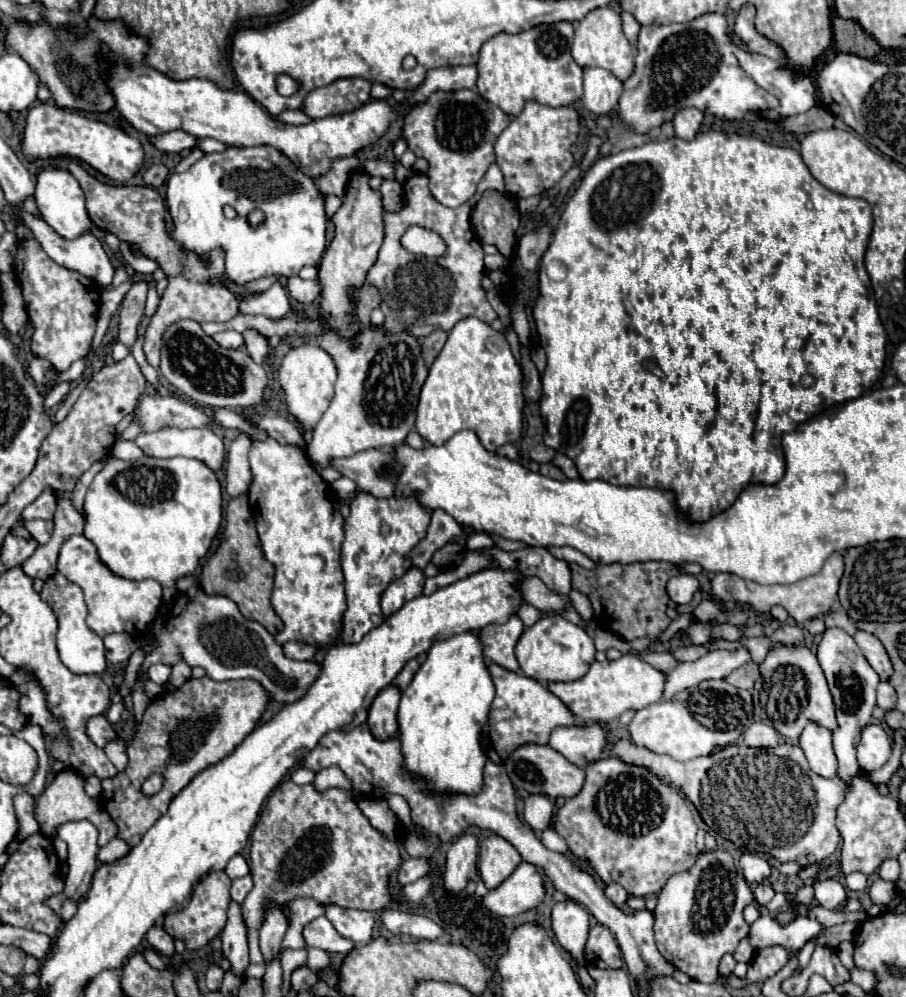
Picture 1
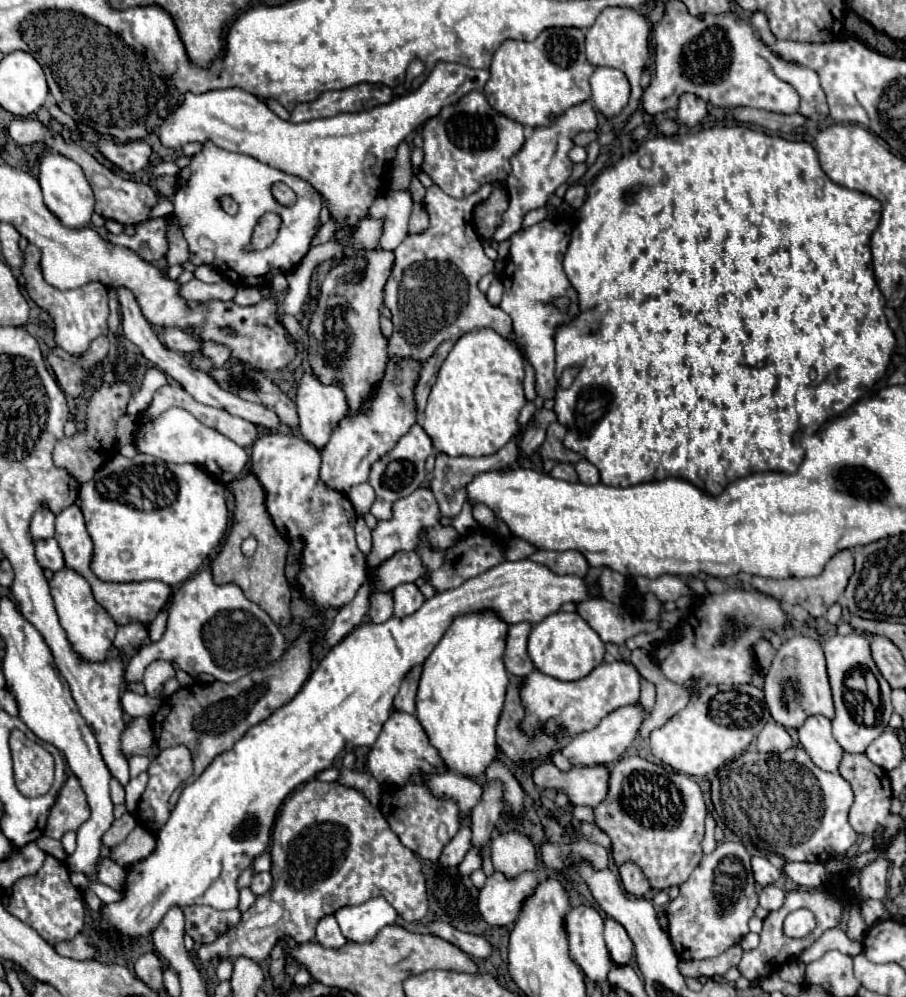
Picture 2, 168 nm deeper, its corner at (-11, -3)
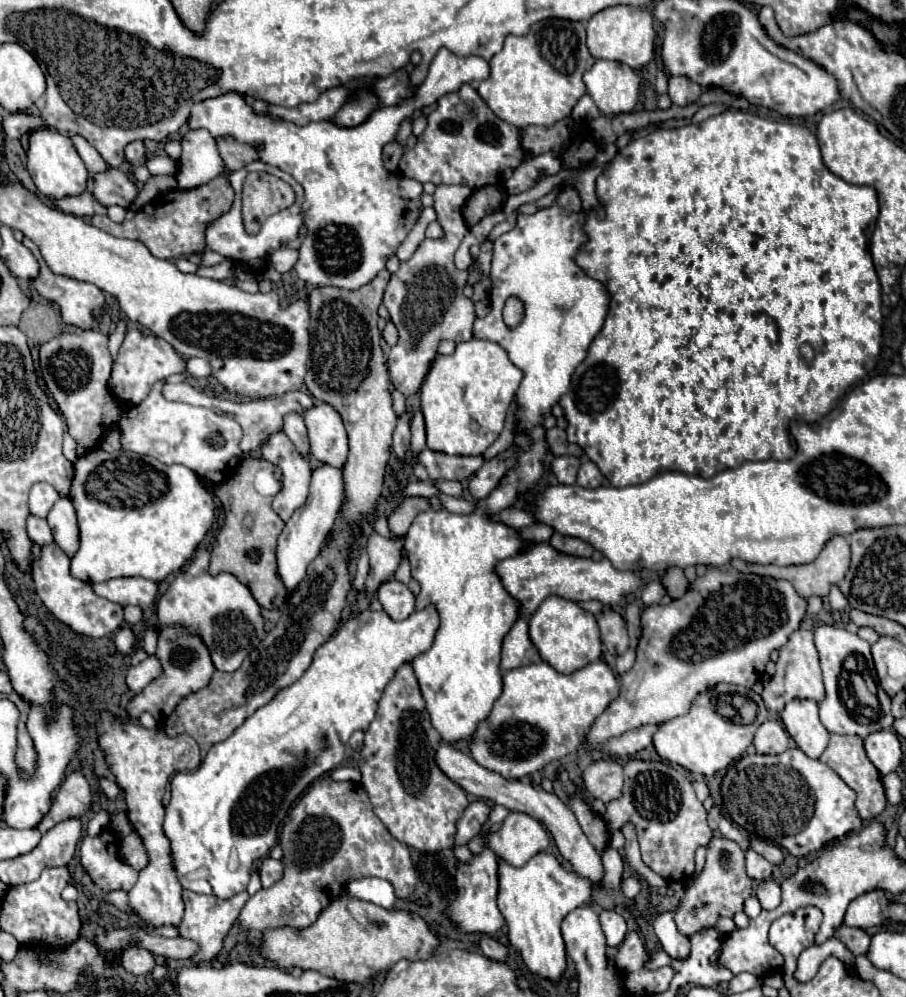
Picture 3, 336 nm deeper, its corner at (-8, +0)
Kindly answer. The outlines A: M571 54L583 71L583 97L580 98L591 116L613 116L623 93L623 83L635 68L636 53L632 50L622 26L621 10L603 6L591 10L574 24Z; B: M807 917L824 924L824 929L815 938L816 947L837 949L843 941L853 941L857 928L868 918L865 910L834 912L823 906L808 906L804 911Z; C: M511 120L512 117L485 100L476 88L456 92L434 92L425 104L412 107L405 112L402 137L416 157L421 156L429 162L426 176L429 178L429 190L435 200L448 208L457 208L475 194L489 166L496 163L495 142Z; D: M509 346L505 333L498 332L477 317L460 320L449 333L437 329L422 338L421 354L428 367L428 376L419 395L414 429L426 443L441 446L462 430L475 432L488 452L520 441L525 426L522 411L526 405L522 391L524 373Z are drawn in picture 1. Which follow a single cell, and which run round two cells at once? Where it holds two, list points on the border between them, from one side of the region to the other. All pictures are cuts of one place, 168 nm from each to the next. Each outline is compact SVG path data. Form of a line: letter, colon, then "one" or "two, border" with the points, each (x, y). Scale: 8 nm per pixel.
A: two, border (582, 69), (586, 66), (603, 67), (608, 69), (621, 82)
B: two, border (859, 923), (843, 922), (824, 928)
C: one
D: two, border (448, 333), (442, 347), (429, 367)

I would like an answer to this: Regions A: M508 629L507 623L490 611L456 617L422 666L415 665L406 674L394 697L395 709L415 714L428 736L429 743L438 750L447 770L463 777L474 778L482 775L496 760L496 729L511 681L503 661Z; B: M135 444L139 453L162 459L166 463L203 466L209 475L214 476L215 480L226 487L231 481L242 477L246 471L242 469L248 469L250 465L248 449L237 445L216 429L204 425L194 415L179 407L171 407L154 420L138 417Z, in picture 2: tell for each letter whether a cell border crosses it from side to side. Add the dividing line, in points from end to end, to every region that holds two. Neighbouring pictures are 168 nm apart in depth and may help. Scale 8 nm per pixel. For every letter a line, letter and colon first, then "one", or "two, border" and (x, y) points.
A: two, border (422, 666), (414, 698), (415, 713)
B: one

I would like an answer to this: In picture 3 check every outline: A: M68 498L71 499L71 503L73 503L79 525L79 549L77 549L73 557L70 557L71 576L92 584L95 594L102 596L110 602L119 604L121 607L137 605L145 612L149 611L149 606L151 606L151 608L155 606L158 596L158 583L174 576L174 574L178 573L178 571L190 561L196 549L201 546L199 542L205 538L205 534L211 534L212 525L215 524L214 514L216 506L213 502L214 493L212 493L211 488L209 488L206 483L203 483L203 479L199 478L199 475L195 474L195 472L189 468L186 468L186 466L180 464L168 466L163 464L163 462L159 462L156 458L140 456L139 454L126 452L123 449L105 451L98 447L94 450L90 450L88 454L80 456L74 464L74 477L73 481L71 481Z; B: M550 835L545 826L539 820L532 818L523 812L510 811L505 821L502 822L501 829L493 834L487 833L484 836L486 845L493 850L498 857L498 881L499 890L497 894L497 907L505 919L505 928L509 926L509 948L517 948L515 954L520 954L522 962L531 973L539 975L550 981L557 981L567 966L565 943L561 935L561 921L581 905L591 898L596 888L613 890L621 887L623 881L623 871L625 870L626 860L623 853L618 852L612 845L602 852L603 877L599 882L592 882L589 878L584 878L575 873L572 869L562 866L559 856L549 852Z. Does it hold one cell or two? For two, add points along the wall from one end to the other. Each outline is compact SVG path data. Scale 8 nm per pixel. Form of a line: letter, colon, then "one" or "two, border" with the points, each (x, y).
A: two, border (157, 583), (140, 576), (124, 576), (105, 579), (92, 585)
B: two, border (548, 850), (538, 851), (523, 865), (518, 866), (512, 865), (500, 857), (498, 858)

